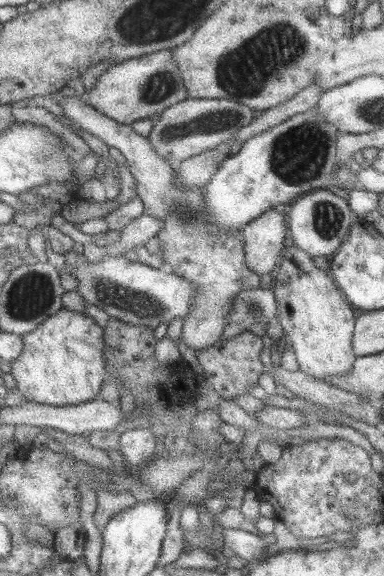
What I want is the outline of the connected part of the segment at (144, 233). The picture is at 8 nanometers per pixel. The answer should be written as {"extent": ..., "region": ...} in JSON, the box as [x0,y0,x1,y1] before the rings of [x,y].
{"extent":[84,214,162,262],"region":[[[149,214],[140,215],[138,219],[134,219],[121,231],[120,239],[117,242],[104,246],[96,246],[93,242],[88,242],[85,245],[84,253],[93,262],[106,256],[123,256],[128,251],[132,251],[134,247],[144,245],[152,237],[158,236],[162,226],[161,219]]]}

